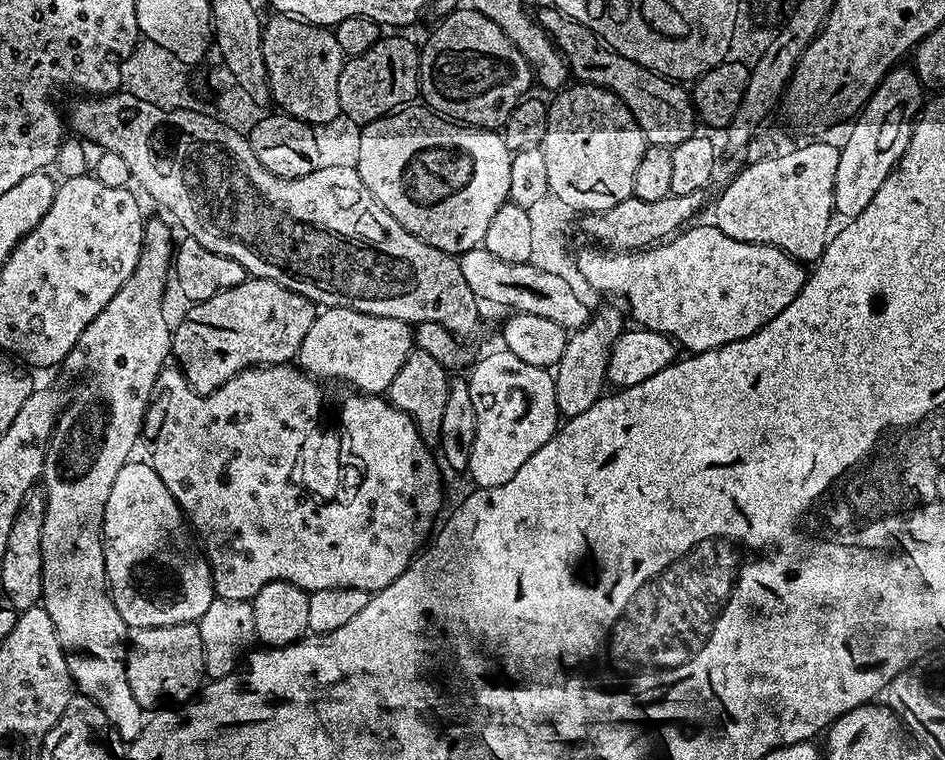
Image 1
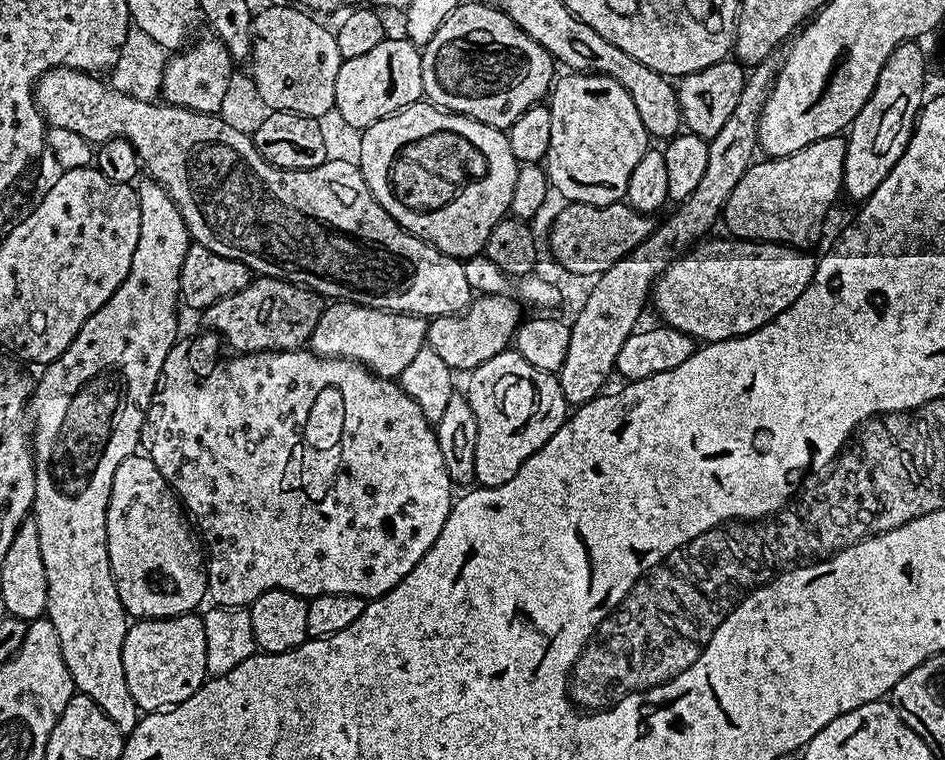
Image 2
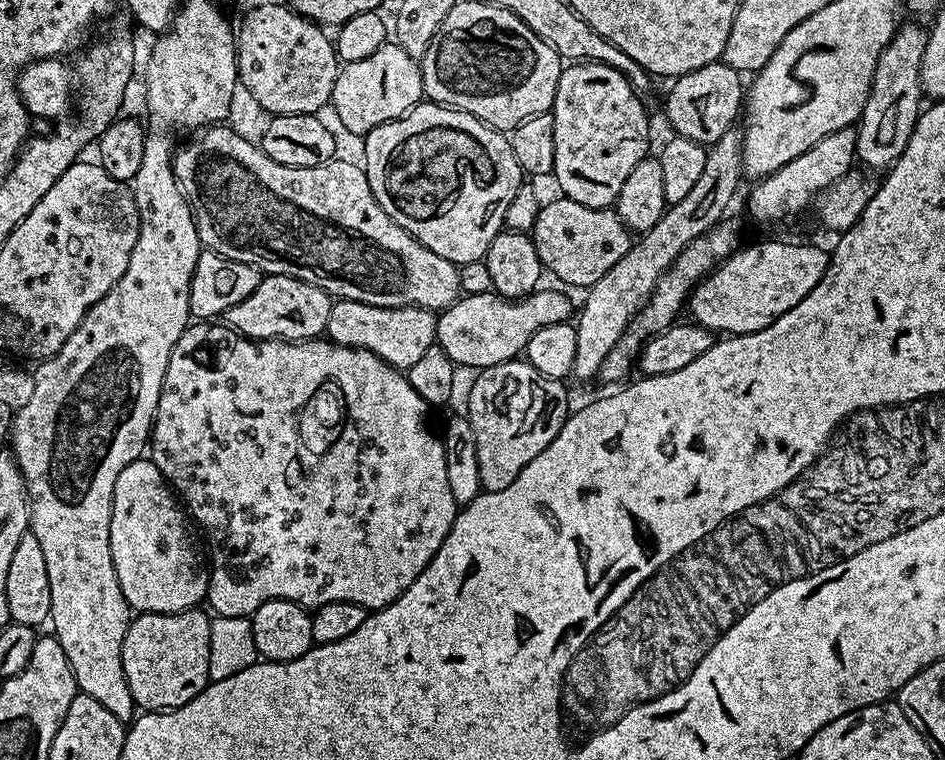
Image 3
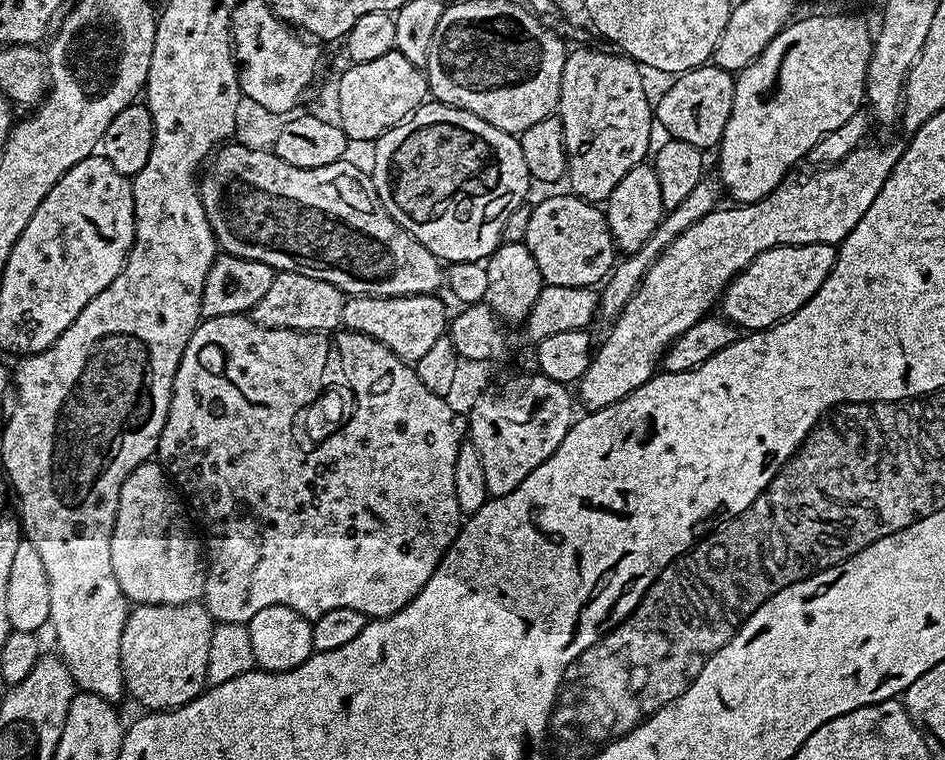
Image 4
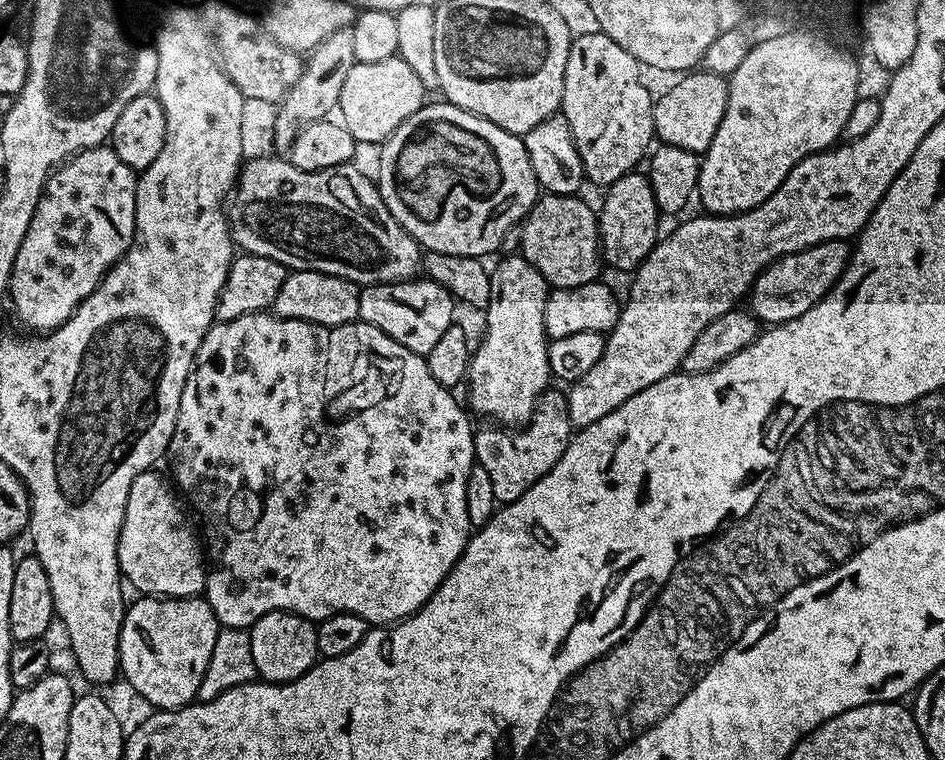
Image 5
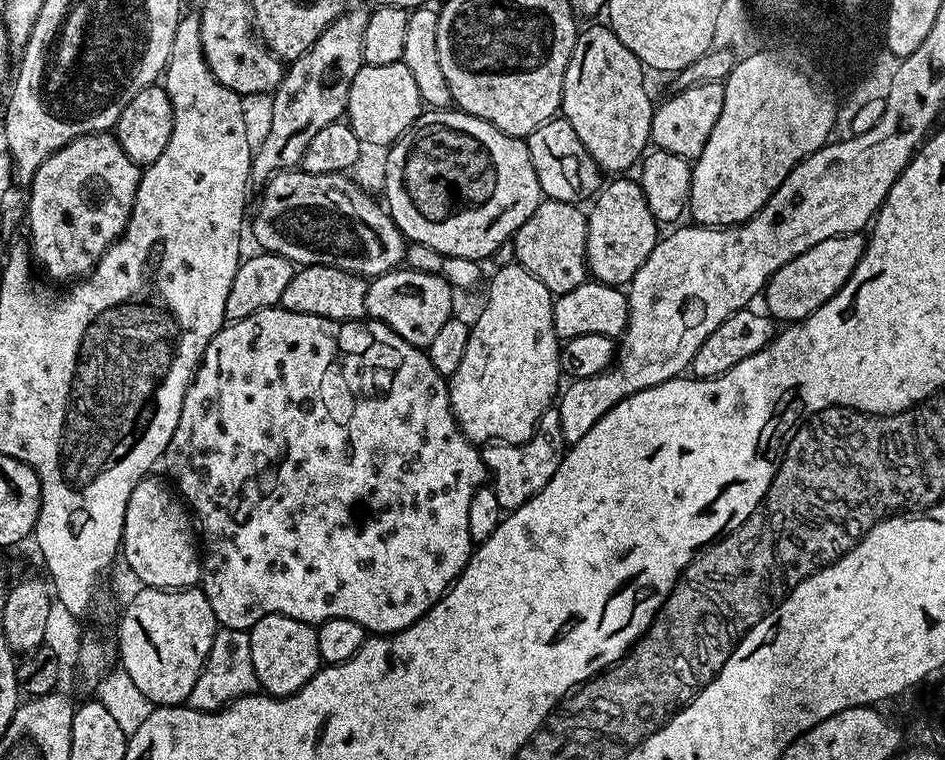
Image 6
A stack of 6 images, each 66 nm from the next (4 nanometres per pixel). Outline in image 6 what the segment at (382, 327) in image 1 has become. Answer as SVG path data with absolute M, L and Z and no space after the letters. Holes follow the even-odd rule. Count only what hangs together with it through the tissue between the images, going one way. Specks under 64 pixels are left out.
M407 266L393 268L392 271L375 277L366 290L366 313L373 320L381 320L390 330L394 330L406 342L415 348L427 349L430 342L434 342L438 330L446 326L448 320L453 319L451 312L451 296L453 286L438 273L420 272Z

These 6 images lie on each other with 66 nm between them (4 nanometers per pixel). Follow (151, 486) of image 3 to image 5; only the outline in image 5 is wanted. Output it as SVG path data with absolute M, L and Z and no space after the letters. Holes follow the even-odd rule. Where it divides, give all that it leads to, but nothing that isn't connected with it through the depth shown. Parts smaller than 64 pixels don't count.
M149 470L138 474L130 486L120 541L116 547L120 571L123 579L127 583L129 580L140 594L199 596L204 591L206 579L206 556L202 551L202 540L197 529L195 532L188 525L188 516L176 501L177 493L173 485L165 480L156 470Z

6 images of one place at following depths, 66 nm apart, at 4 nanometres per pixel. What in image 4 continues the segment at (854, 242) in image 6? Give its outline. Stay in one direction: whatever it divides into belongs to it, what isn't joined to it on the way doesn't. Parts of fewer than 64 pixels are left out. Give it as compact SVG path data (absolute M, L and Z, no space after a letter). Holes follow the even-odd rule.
M783 244L758 254L758 258L754 258L754 262L750 262L750 266L738 273L725 288L722 297L723 315L744 330L763 330L788 319L816 293L822 282L826 282L836 264L836 253L837 249L831 244Z

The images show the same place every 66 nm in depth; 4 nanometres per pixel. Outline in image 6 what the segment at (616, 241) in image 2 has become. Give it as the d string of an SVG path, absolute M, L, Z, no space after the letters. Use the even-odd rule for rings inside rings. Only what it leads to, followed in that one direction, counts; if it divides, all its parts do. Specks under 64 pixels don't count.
M541 199L534 214L522 222L514 237L515 263L530 270L530 274L534 274L534 278L538 278L538 282L542 282L542 286L546 286L546 290L550 290L556 298L582 286L590 276L586 254L588 217L582 209L561 200Z

